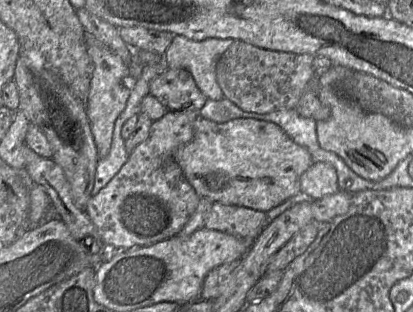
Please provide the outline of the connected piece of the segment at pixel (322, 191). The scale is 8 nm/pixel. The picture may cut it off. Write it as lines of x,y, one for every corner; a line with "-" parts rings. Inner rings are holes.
314,162
300,177
300,192
304,198
316,200
339,190
336,170
327,162

